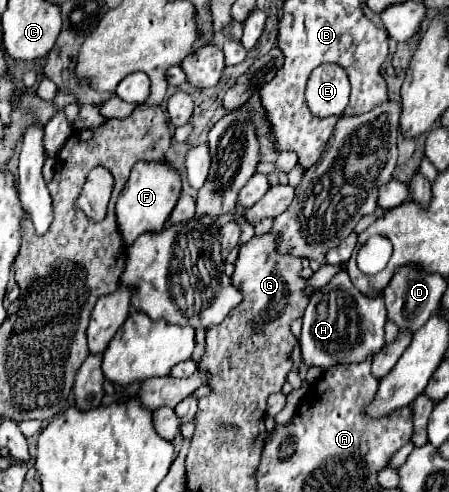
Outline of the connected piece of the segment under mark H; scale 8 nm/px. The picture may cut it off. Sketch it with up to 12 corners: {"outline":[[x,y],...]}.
{"outline":[[335,274],[303,314],[307,366],[385,346],[383,294]]}

